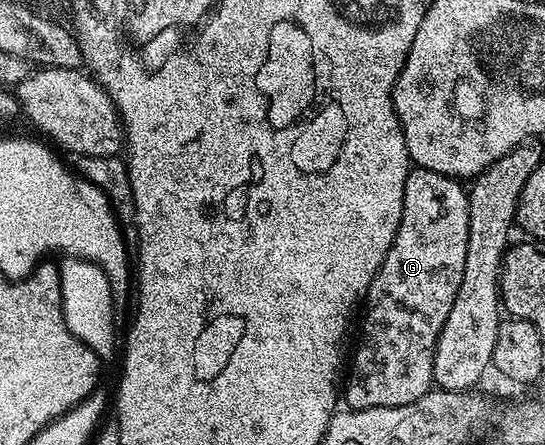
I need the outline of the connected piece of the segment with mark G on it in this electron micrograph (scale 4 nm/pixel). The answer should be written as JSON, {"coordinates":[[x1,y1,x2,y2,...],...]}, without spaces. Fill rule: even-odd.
{"coordinates":[[411,168,404,183,404,211,396,239,364,298,366,318,362,321,362,338,354,353,350,382,344,385,344,401,349,408,404,407,408,403,416,403,424,394,431,392,435,384,433,355,437,337,452,309,452,303,456,303,456,293,460,291,460,281,464,279,470,199,462,185,461,180,448,175]]}

